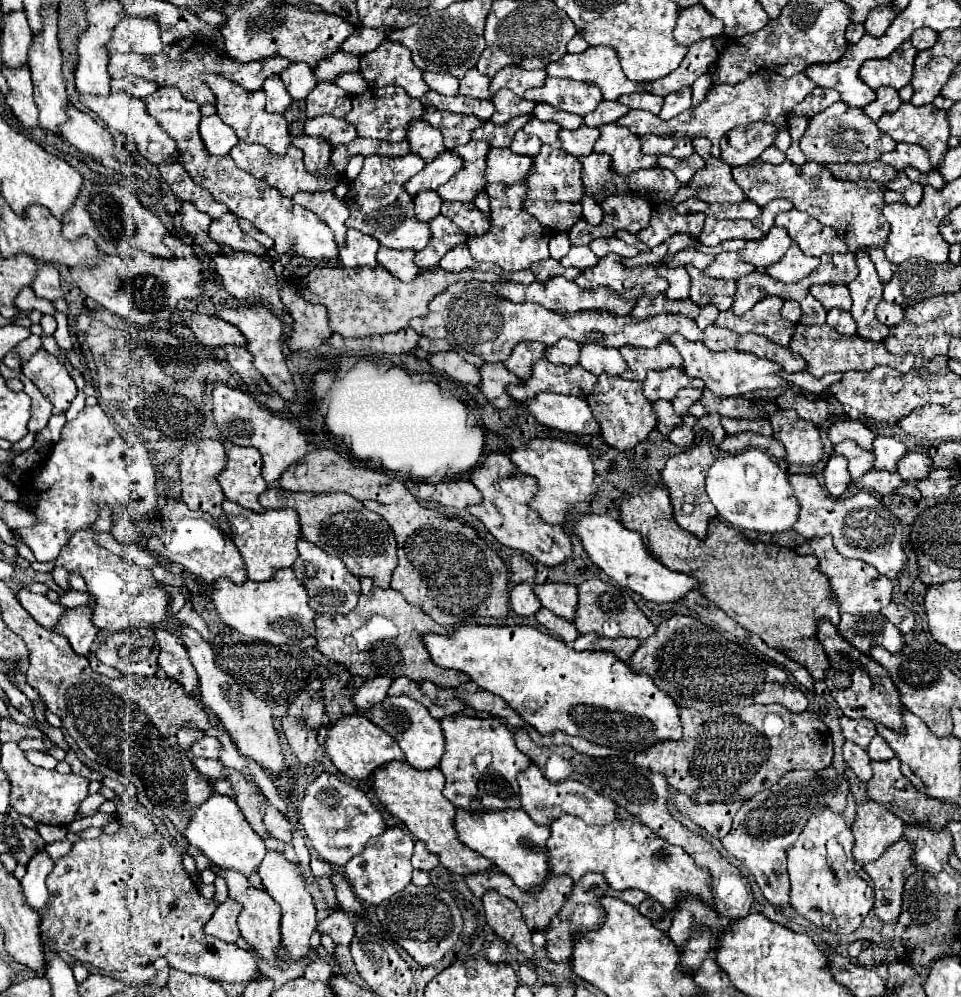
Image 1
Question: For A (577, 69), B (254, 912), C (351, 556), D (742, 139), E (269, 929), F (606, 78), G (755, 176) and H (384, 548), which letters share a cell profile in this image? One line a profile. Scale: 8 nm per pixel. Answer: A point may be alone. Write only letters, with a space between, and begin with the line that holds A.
A F
B E
C H
D
G

